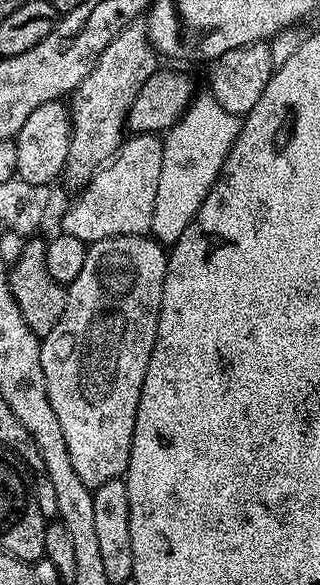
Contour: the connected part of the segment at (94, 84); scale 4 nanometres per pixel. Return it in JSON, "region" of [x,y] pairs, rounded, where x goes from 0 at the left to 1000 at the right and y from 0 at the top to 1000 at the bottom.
{"region":[[[453,34],[416,36],[409,43],[388,46],[388,53],[375,60],[363,60],[363,67],[350,67],[350,74],[338,74],[338,80],[325,80],[306,111],[275,128],[275,135],[263,135],[231,154],[225,171],[213,179],[219,188],[219,256],[206,274],[203,301],[222,303],[241,315],[238,318],[263,318],[281,303],[344,275],[372,256],[372,250],[388,241],[394,198],[413,183],[413,169],[425,169],[425,162],[438,162],[438,149],[450,149],[450,142],[463,142],[469,130],[491,125],[497,116],[500,92],[469,70]]]}

